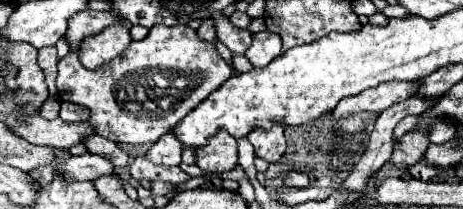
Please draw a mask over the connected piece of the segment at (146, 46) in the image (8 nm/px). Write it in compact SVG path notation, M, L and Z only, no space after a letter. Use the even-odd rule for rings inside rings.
M187 25L151 27L143 41L131 41L123 55L105 63L99 71L83 69L83 63L79 63L79 49L69 51L57 63L57 69L55 85L59 99L89 107L89 121L101 137L133 145L155 143L161 135L169 133L179 119L219 89L233 73L225 59L217 53L215 45L199 39ZM163 97L171 97L169 105L163 105ZM129 101L139 103L145 111L127 111ZM163 107L171 111L163 111Z

